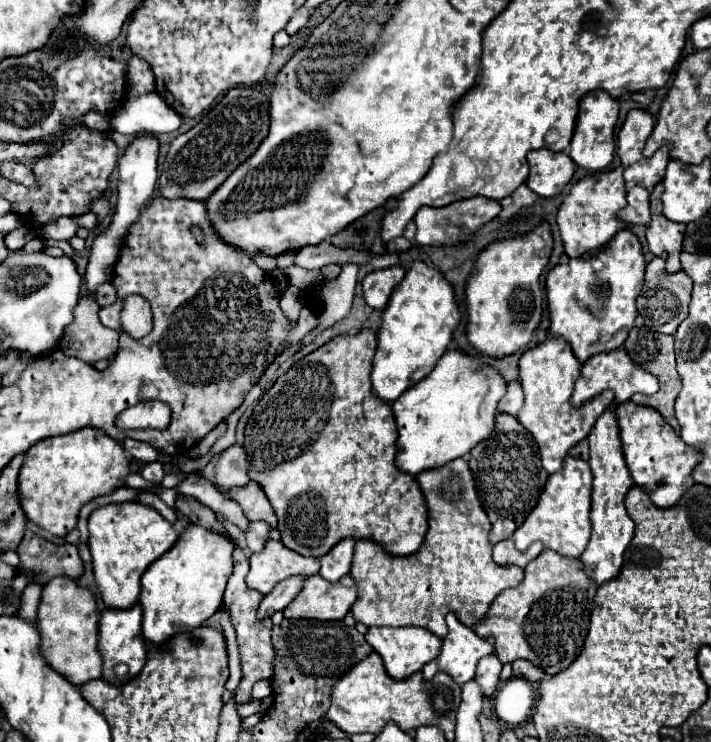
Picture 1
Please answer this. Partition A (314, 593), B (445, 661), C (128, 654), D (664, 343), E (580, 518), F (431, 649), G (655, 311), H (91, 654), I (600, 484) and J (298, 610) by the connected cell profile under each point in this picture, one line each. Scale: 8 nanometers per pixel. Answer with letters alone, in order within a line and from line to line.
A J
B
C
D
E
F
G
H
I

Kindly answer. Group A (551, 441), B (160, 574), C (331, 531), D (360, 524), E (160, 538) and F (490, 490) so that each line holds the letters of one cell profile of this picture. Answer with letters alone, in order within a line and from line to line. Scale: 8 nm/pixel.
A
B
C D
E
F

